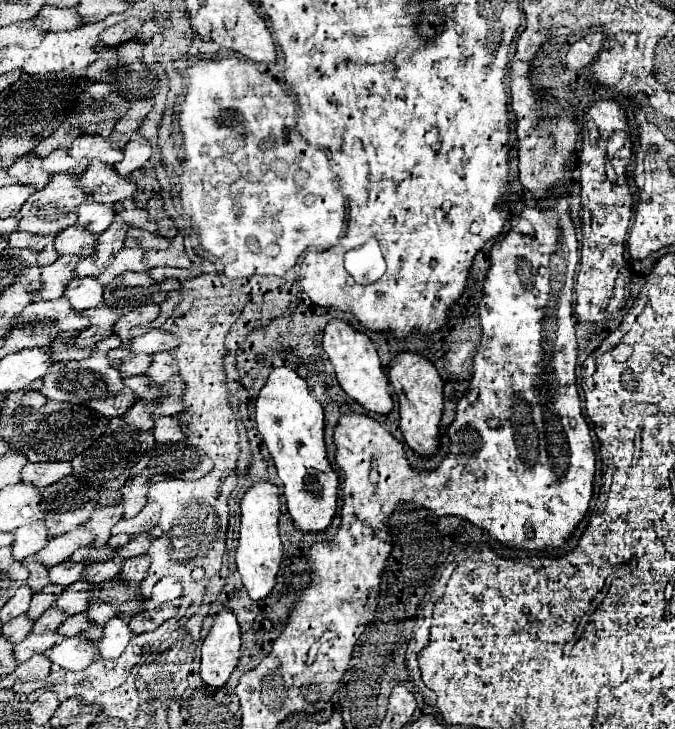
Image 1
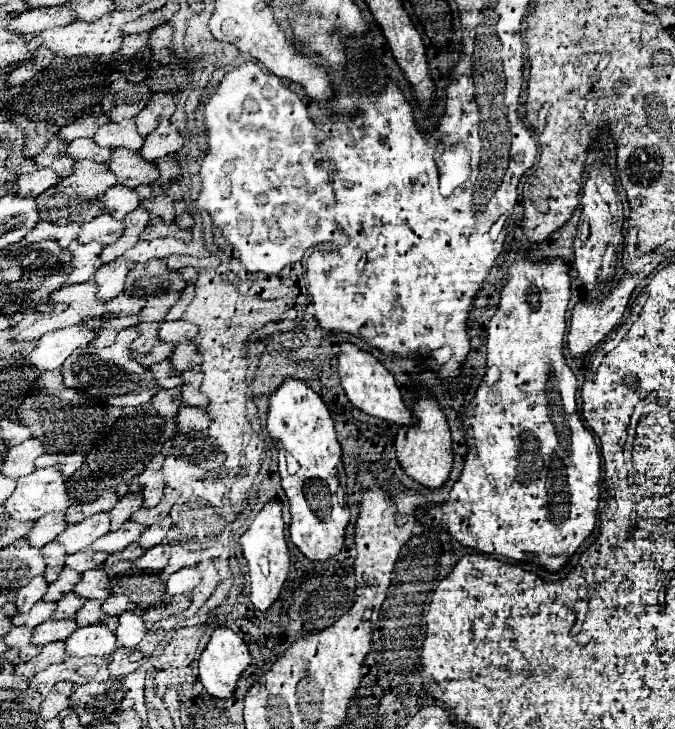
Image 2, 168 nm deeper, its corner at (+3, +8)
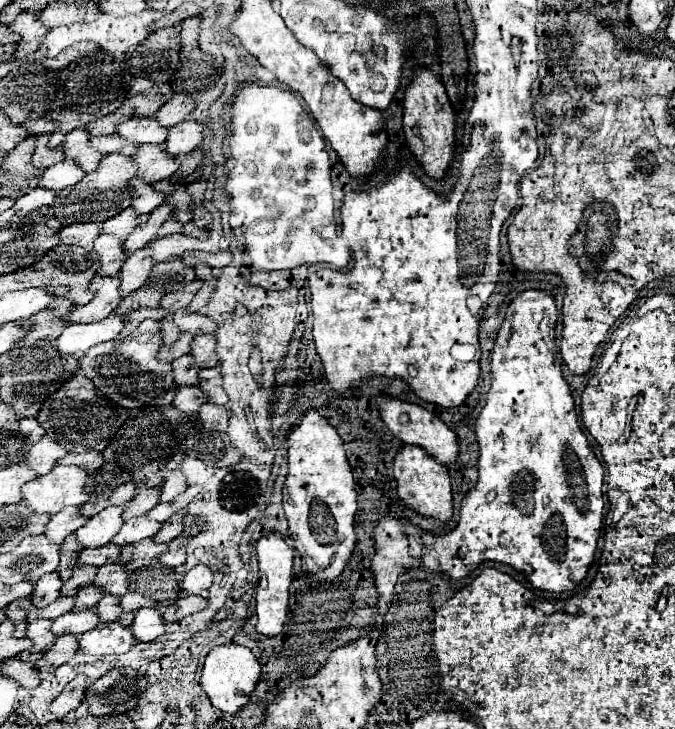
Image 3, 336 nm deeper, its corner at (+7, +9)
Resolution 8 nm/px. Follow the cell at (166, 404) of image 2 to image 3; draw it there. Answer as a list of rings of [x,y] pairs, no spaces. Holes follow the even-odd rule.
[[[179,387],[179,393],[175,395],[175,409],[187,411],[187,413],[197,413],[203,403],[209,401],[209,397],[199,389],[199,387]]]

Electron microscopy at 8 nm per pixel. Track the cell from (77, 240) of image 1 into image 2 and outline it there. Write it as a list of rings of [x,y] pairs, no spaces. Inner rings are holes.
[[[99,214],[89,222],[81,224],[77,242],[79,244],[87,244],[87,242],[101,242],[101,244],[113,244],[123,232],[123,222],[113,220],[109,214]]]

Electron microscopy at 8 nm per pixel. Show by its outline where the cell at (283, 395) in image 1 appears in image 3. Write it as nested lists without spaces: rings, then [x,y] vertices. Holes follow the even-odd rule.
[[[307,411],[299,427],[289,431],[289,475],[283,487],[283,507],[289,521],[289,539],[301,553],[303,569],[315,581],[337,579],[355,549],[357,493],[343,441],[325,417]]]

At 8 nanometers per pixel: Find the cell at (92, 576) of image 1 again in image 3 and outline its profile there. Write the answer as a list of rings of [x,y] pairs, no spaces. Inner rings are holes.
[[[143,539],[139,543],[121,547],[121,563],[129,569],[129,573],[149,567],[161,553],[167,551],[167,545],[157,545],[153,539]]]

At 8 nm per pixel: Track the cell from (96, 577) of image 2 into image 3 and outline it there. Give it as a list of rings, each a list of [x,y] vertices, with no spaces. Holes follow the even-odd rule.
[[[121,563],[103,565],[97,571],[95,585],[101,587],[105,593],[121,597],[121,595],[125,595],[129,591],[129,573],[125,571],[125,567]]]

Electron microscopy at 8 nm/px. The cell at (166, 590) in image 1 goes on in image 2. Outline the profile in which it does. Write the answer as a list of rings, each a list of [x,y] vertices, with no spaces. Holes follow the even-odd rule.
[[[181,568],[173,574],[169,574],[169,578],[165,580],[165,590],[167,594],[185,594],[191,592],[197,582],[199,582],[199,572],[195,568]]]

